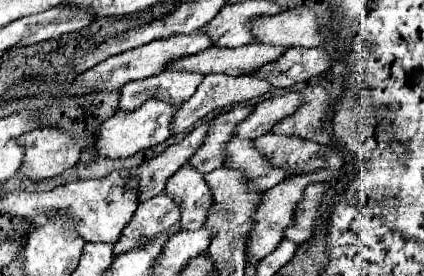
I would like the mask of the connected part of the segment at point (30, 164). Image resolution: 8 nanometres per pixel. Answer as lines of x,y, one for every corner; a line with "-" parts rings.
56,128
30,130
18,138
18,144
24,148
20,178
32,182
60,176
78,162
82,152
70,134

